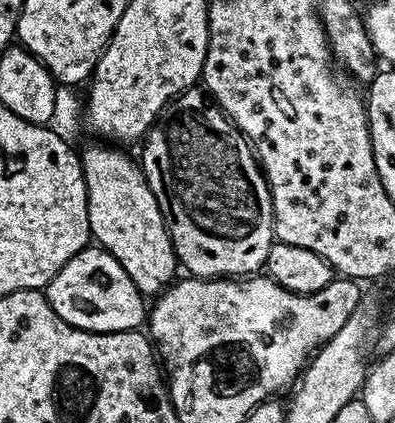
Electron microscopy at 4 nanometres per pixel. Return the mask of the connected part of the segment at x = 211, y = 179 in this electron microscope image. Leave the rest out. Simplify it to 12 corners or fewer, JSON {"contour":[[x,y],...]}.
{"contour":[[202,90],[141,140],[176,260],[250,277],[276,242],[255,148]]}

